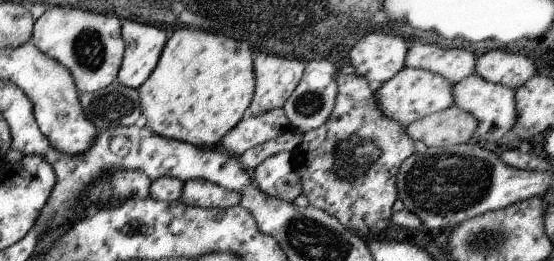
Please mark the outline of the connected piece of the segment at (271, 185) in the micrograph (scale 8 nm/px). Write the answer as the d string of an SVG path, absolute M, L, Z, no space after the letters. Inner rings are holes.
M276 153L264 159L250 177L264 195L292 203L302 193L302 179L294 167L292 153Z

